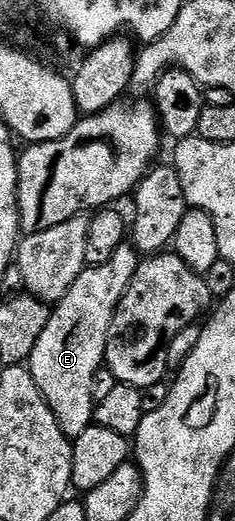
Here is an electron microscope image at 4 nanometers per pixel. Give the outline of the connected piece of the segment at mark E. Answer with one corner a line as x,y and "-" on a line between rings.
125,245
114,249
114,257
106,265
85,266
74,285
51,308
46,329
38,337
30,360
30,370
42,397
50,405
60,432
75,441
85,429
94,423
94,395
92,382
102,371
104,342
108,336
108,322
112,312
126,293
141,256
135,247

